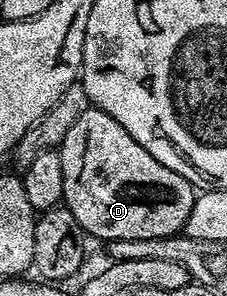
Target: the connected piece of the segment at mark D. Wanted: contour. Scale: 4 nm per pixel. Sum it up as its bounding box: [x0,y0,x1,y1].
[59,107,197,242]

